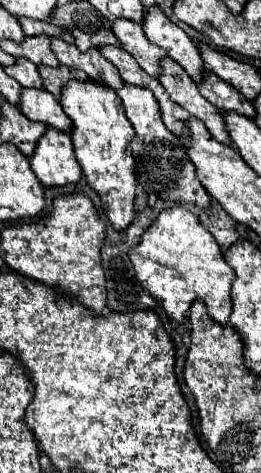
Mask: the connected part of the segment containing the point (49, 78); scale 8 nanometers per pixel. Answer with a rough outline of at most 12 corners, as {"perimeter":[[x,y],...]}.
{"perimeter":[[39,66],[45,90],[61,98],[69,80],[89,80],[85,72]]}

